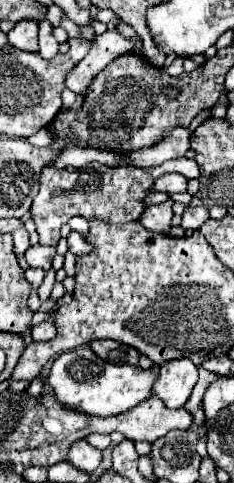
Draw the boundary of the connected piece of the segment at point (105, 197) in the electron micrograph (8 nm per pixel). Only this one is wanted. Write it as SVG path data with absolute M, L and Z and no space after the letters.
M181 157L170 159L161 165L153 167L153 171L137 169L137 167L119 167L111 169L105 165L93 165L89 169L77 169L77 171L59 171L55 167L45 167L41 173L41 189L31 205L31 219L37 225L39 243L41 245L57 245L59 243L59 231L65 223L69 223L71 217L81 215L85 219L99 219L103 223L110 224L114 217L119 223L137 221L143 213L145 205L143 199L149 193L149 187L153 187L153 179L161 177L166 173L179 173L187 179L197 179L200 176L200 169L194 159Z

